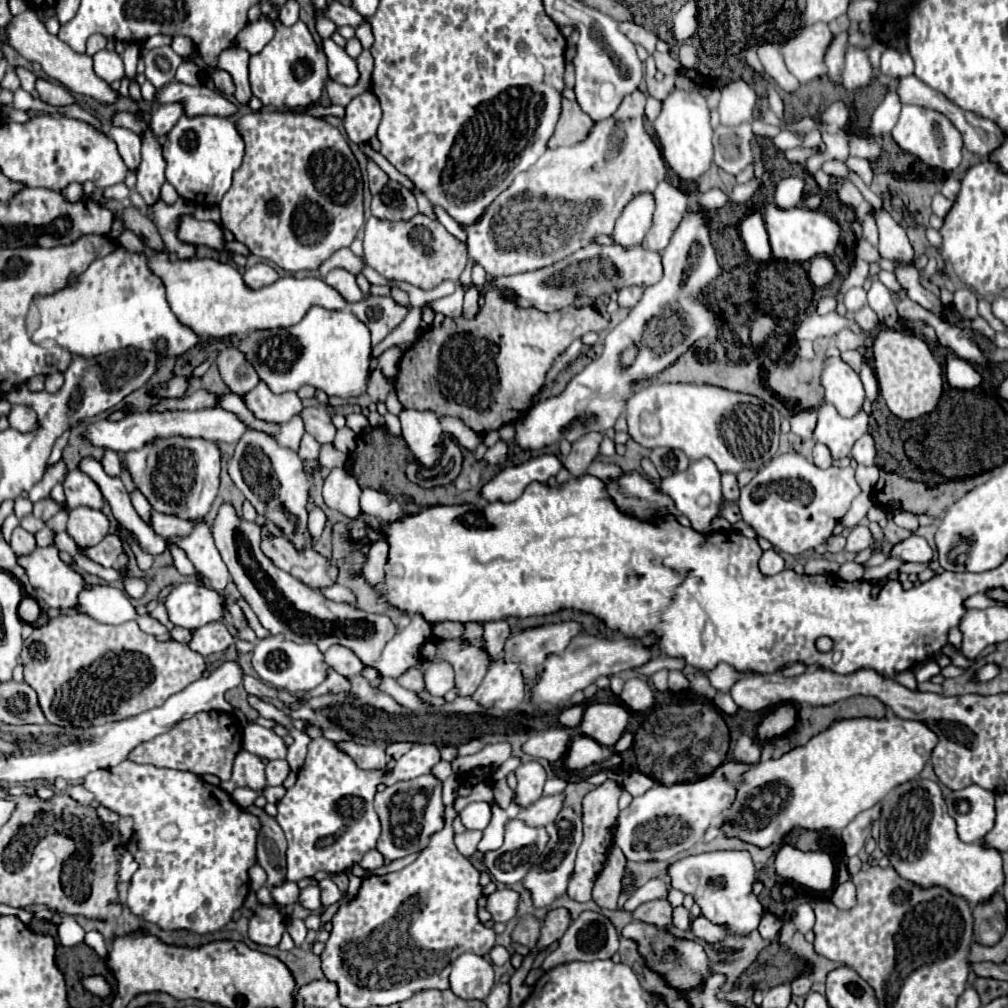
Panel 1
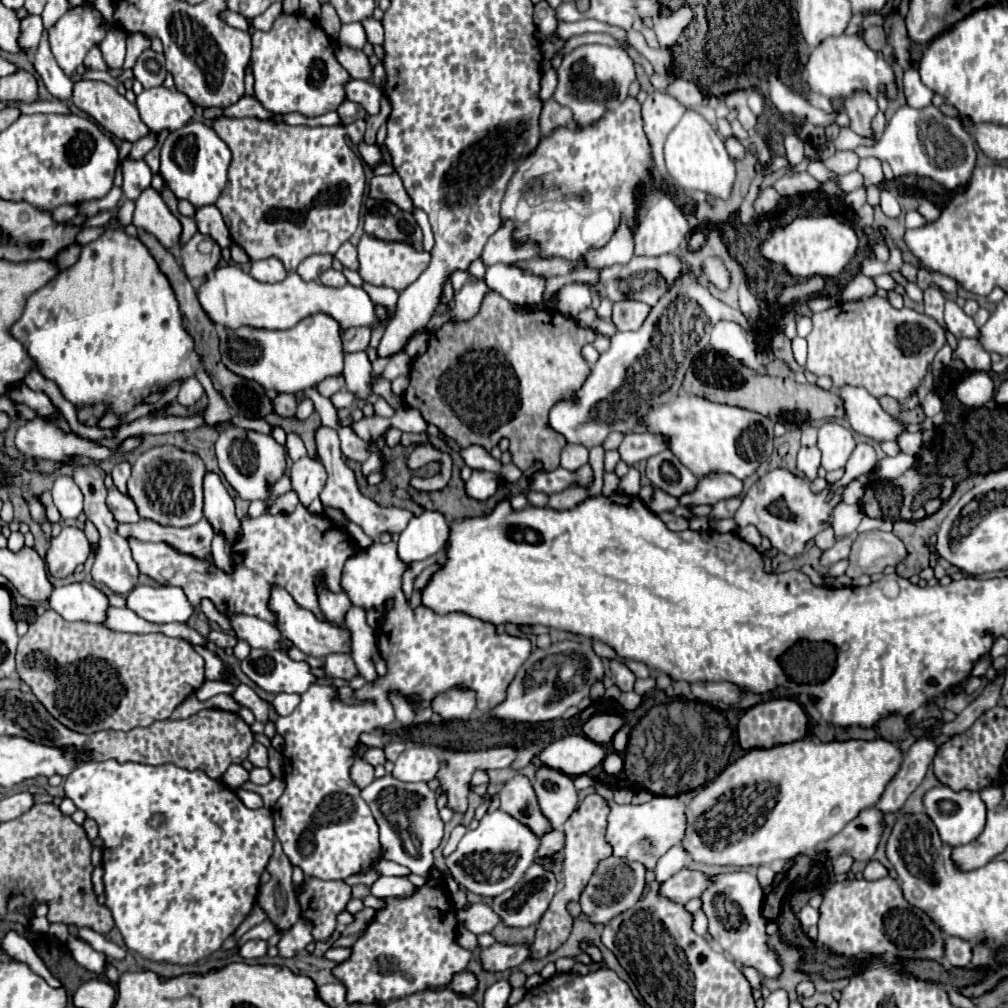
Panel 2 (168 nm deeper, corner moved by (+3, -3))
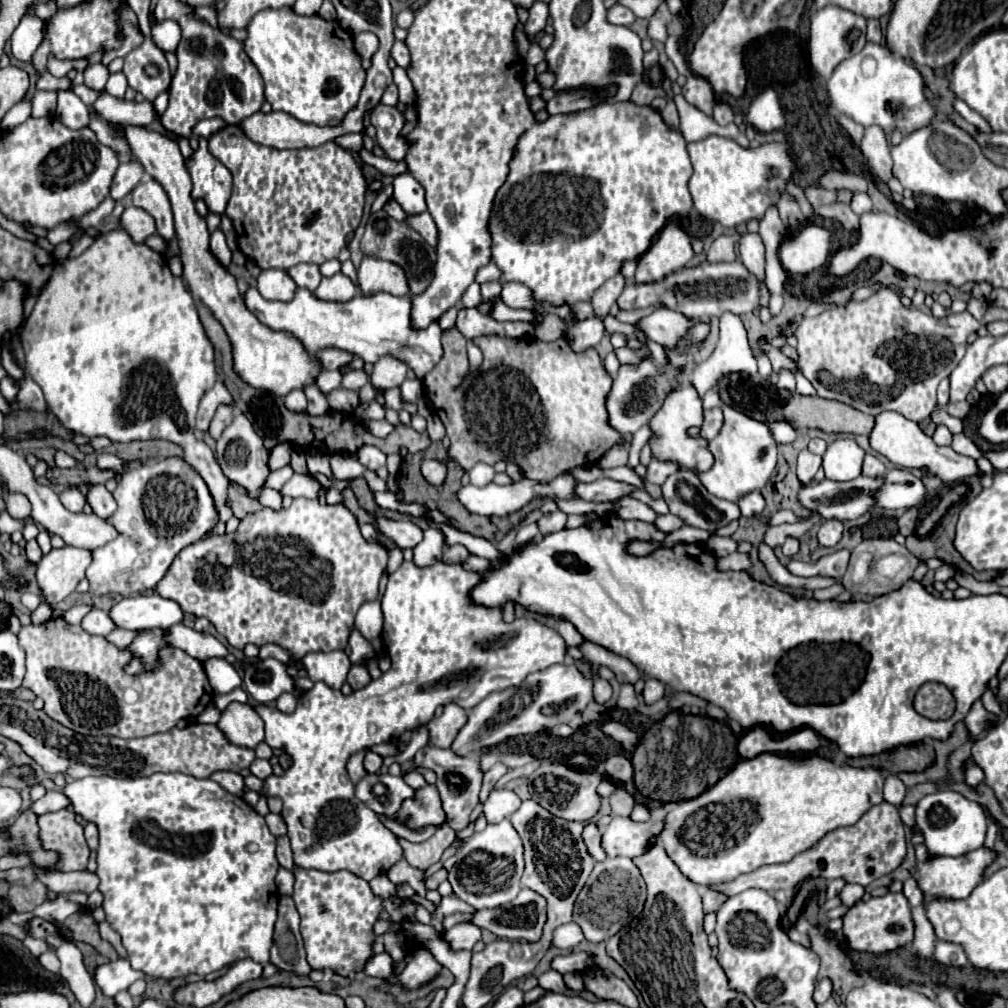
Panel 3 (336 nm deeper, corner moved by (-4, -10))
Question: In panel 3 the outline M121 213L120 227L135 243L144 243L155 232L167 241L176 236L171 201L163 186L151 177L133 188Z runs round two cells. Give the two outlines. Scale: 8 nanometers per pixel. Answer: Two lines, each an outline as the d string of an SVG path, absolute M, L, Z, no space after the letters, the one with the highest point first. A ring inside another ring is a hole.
M148 177L139 182L130 192L128 204L151 214L162 238L168 241L176 236L171 201L157 180Z
M127 203L121 213L120 227L135 243L144 243L146 238L157 232L155 219L143 208L136 208Z

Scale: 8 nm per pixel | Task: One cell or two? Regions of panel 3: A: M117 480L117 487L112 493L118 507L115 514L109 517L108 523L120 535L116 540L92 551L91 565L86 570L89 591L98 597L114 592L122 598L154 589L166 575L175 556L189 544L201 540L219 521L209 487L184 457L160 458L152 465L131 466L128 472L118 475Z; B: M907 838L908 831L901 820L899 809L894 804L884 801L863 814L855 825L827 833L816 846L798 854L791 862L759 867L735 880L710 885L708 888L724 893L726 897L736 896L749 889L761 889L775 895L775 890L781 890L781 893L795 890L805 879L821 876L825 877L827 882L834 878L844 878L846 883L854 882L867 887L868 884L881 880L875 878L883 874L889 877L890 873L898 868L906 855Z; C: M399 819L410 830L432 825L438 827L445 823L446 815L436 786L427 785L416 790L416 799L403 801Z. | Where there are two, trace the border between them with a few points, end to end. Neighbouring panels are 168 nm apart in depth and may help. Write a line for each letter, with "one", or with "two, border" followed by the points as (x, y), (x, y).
A: one
B: one
C: one

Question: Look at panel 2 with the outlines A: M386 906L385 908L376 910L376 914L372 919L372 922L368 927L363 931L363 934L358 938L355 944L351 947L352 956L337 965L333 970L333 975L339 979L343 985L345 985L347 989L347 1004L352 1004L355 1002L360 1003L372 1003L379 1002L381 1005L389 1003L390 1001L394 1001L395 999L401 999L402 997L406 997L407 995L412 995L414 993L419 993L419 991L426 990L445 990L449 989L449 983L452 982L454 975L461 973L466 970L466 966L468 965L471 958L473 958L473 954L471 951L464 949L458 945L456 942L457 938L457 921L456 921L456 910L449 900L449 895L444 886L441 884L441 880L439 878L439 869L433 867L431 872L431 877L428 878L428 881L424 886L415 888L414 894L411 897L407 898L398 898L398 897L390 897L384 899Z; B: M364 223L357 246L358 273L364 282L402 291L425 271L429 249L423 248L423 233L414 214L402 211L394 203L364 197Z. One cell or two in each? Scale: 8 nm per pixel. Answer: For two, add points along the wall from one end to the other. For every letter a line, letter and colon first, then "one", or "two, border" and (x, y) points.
A: one
B: two, border (361, 233), (382, 240), (402, 241), (419, 251), (423, 250)

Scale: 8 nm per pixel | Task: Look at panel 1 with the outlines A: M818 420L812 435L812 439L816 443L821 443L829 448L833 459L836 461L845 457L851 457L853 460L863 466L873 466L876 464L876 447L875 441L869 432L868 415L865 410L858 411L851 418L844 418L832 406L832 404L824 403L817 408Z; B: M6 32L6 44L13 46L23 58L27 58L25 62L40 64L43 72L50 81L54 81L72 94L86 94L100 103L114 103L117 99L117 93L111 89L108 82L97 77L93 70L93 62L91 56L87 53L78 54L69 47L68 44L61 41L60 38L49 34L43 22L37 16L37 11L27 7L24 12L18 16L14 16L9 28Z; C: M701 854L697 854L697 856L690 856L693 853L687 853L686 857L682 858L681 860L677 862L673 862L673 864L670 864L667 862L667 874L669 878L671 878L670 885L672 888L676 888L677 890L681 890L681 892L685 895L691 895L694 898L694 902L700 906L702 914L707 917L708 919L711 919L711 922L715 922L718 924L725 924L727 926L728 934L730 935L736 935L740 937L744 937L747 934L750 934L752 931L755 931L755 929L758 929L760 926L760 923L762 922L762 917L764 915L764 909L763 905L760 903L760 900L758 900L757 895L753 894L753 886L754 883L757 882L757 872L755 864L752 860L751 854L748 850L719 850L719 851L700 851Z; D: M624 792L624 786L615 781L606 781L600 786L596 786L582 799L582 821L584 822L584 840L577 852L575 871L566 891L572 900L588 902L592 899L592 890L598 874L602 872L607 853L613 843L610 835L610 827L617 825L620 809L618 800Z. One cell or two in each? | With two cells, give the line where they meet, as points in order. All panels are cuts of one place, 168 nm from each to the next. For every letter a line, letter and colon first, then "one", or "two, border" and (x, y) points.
A: two, border (868, 432), (865, 432), (854, 442), (849, 452), (850, 456)
B: one
C: one
D: one

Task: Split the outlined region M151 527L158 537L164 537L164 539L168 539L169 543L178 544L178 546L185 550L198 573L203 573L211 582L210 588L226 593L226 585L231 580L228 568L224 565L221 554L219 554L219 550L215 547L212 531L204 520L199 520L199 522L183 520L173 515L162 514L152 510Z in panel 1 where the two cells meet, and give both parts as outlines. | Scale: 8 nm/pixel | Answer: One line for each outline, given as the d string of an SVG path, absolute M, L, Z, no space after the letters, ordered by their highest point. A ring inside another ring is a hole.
M152 510L151 527L158 537L187 537L196 526L196 521L183 520L169 514L162 514Z
M199 520L187 537L170 537L169 543L178 544L195 565L198 573L209 579L210 588L226 593L226 585L231 580L228 568L224 565L215 547L212 531L204 520Z

